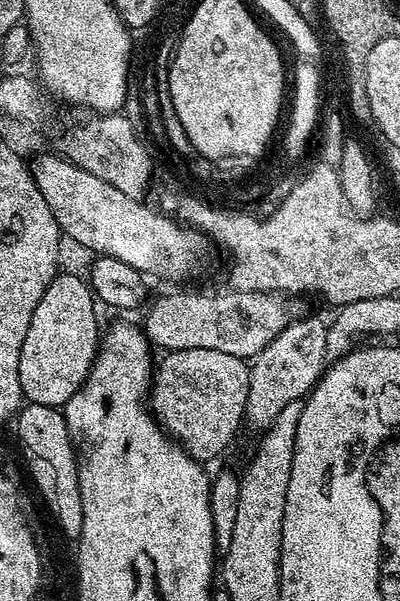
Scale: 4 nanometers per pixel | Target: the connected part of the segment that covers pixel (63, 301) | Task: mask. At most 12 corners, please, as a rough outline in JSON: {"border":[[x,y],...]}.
{"border":[[81,275],[42,292],[18,360],[28,402],[62,408],[102,337]]}

